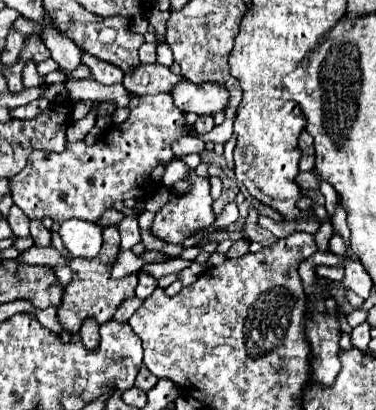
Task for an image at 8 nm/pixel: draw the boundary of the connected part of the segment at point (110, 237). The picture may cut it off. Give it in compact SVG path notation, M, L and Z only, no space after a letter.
M107 226L103 230L103 248L101 252L91 258L91 260L77 260L73 258L69 262L73 278L71 282L65 286L65 294L63 294L63 302L57 310L57 318L59 324L63 326L63 330L77 334L83 320L87 318L95 318L97 324L105 324L113 318L115 310L119 308L119 304L127 298L135 296L135 286L137 286L137 274L133 276L125 276L121 280L111 278L111 266L113 266L113 258L117 258L119 254L119 234L115 226Z

